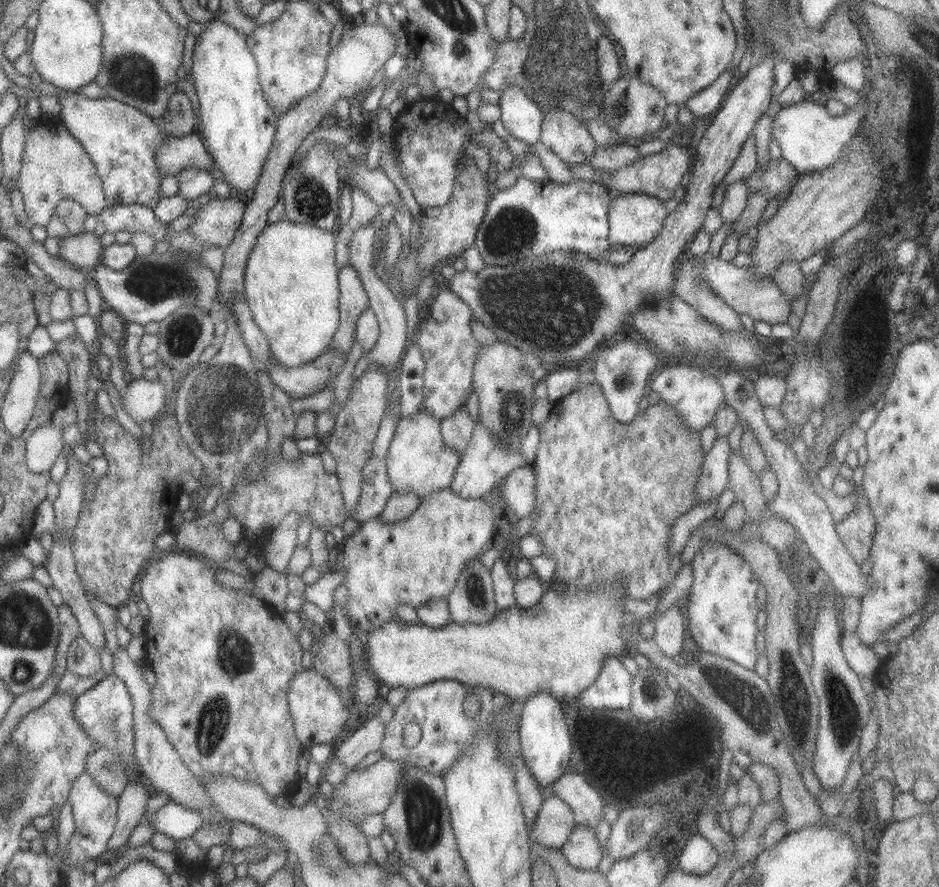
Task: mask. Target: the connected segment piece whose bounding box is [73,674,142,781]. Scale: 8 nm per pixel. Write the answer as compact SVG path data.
M113 674L105 675L95 686L91 686L83 694L75 697L73 716L79 723L79 727L88 734L92 743L91 752L97 748L107 748L121 759L121 763L127 768L129 778L142 780L142 776L137 771L133 752L131 697L119 677Z

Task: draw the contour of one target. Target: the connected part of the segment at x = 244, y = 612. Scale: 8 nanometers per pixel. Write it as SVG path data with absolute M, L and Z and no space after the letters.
M164 551L164 555L156 561L152 561L145 568L145 574L139 580L139 600L147 608L143 649L145 658L149 662L149 669L153 671L155 682L151 686L151 705L149 705L149 716L163 730L166 740L171 747L179 753L181 762L193 773L195 778L209 780L217 776L231 776L240 781L258 784L270 797L275 798L283 795L287 788L299 780L297 773L297 758L301 751L301 744L296 740L293 725L287 706L287 687L289 679L295 673L303 670L301 667L301 646L294 634L289 631L282 616L278 616L268 606L259 600L248 596L241 591L225 588L223 584L217 584L215 580L217 569L208 563L197 560L194 556L183 552Z

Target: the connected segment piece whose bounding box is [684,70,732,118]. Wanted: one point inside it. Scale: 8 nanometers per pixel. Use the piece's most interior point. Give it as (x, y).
(702, 103)

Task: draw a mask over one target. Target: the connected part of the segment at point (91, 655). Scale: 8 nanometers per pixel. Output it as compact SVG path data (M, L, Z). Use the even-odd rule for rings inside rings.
M83 637L75 638L65 652L65 671L87 677L99 669L98 652Z

